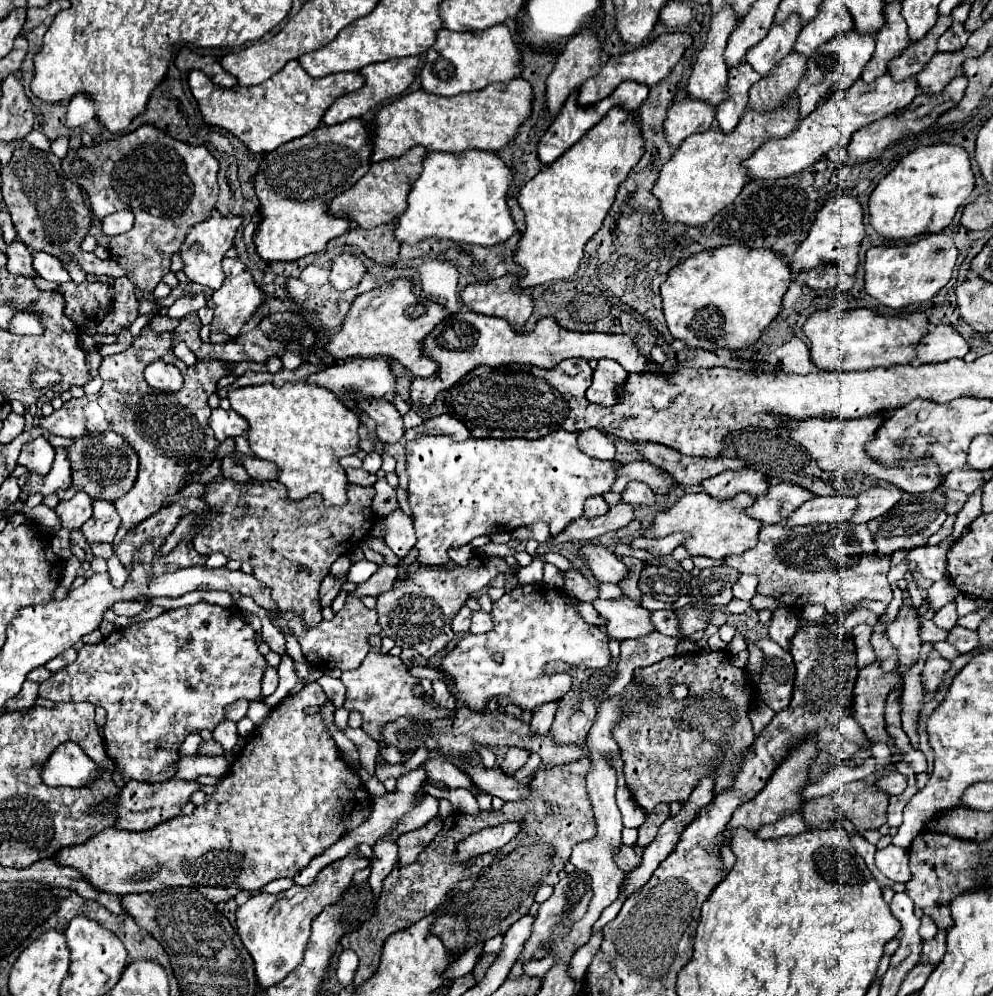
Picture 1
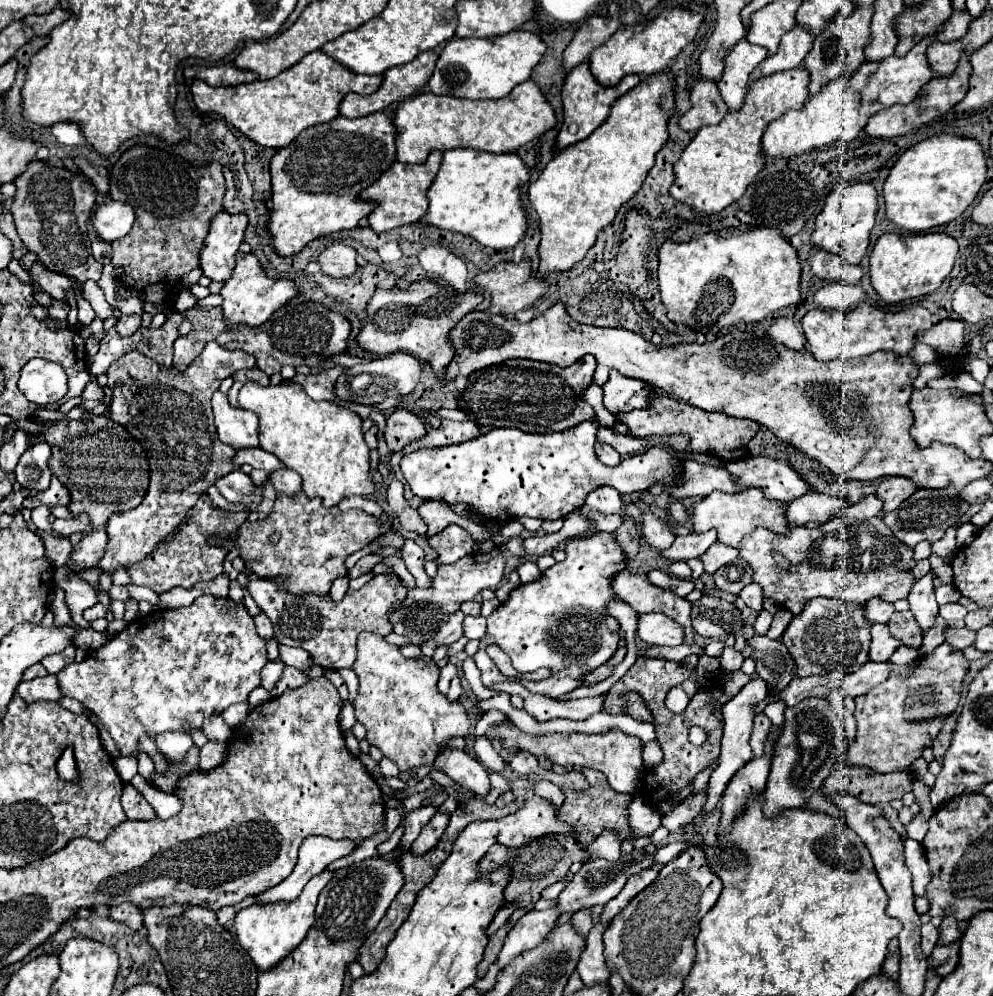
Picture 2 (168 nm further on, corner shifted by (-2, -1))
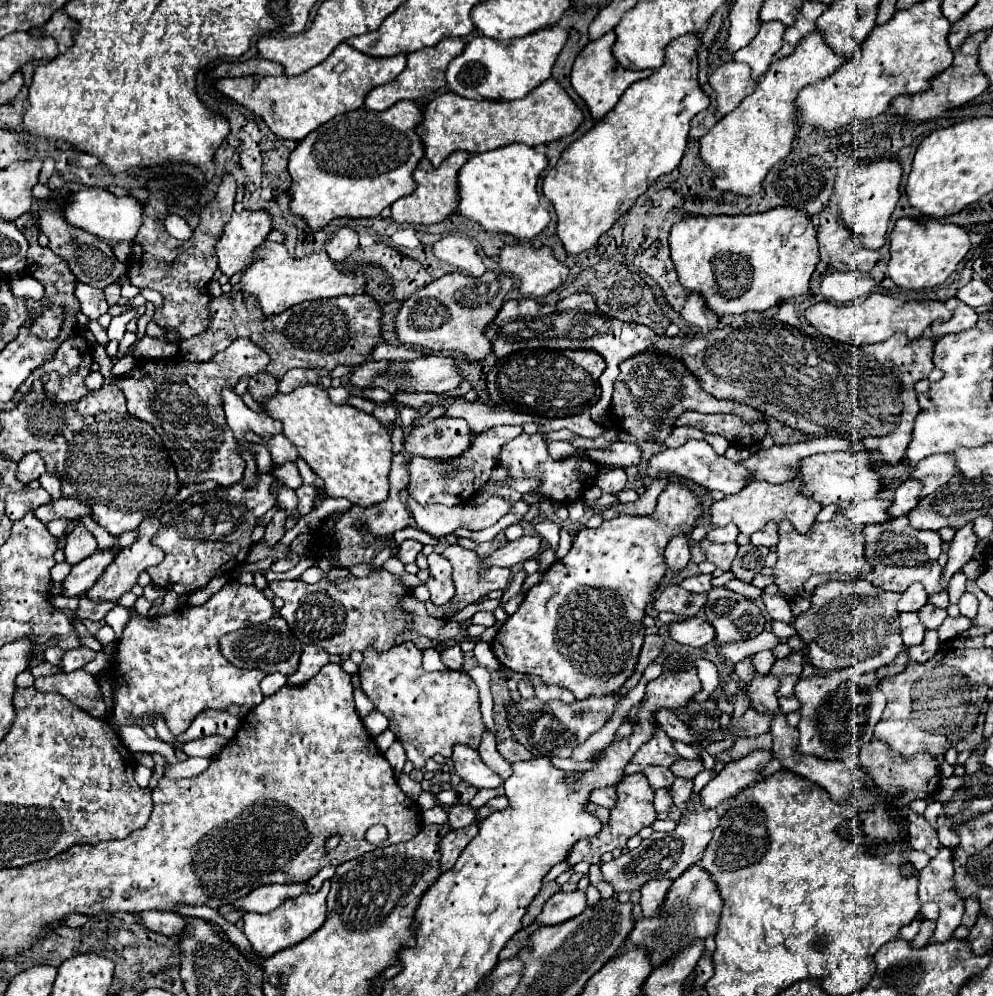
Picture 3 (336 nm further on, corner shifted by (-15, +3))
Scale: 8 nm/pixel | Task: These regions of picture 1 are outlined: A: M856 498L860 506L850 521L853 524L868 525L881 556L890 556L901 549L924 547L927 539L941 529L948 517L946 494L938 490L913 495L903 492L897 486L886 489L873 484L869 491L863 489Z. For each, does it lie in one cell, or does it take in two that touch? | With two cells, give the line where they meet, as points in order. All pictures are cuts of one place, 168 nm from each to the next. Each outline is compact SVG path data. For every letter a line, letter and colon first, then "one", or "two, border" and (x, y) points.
A: two, border (904, 492), (899, 500), (883, 514), (865, 523)

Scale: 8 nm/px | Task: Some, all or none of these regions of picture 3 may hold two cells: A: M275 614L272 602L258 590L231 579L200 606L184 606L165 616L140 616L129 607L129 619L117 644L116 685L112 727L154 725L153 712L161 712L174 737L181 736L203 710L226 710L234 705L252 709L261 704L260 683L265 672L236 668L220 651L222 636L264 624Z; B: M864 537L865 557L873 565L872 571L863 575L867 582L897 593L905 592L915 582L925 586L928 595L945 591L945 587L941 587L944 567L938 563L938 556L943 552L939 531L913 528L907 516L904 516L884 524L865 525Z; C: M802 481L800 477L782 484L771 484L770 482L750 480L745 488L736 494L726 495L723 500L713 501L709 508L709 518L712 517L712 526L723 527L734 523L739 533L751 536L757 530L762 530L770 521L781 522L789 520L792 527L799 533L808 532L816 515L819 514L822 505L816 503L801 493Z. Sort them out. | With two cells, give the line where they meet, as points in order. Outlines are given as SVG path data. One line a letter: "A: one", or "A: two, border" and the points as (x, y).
A: one
B: one
C: one

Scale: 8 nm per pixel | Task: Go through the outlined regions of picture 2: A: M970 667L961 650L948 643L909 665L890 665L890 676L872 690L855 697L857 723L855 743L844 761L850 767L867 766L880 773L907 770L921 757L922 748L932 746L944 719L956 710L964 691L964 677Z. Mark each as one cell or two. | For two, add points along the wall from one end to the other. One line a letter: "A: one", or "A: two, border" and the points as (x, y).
A: one

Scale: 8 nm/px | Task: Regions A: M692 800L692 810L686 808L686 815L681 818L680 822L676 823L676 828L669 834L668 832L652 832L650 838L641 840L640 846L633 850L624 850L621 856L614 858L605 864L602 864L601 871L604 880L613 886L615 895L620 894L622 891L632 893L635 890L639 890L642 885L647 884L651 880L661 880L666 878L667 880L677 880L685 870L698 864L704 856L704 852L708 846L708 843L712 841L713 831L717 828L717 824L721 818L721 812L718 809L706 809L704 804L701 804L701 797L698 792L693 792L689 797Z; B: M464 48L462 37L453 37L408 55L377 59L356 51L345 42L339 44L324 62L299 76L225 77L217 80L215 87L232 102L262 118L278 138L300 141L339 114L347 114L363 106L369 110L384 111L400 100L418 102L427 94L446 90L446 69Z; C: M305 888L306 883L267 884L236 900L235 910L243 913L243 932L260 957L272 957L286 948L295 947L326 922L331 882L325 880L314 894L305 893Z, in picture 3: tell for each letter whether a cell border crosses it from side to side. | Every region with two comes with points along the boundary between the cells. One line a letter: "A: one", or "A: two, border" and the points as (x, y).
A: one
B: two, border (407, 55), (403, 69), (390, 81), (380, 83), (374, 87), (365, 96), (364, 105)
C: two, border (304, 893), (286, 899), (279, 906), (264, 913), (257, 911), (245, 911), (243, 913)

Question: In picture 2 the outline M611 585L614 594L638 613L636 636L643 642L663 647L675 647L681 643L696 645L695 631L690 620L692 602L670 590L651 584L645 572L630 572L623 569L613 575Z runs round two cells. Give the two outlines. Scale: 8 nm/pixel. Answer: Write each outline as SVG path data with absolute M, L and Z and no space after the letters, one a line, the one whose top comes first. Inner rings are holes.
M623 569L613 575L611 585L614 594L636 613L657 612L674 619L683 627L683 644L696 645L695 631L690 620L692 602L651 584L645 572Z
M663 613L637 614L636 636L650 645L675 647L684 641L683 627Z

